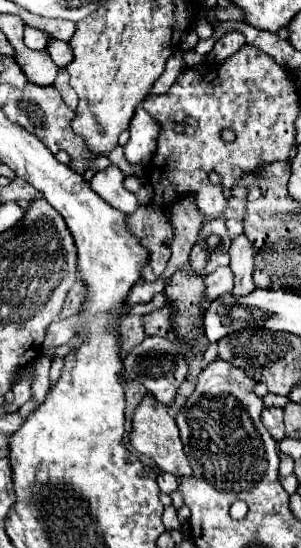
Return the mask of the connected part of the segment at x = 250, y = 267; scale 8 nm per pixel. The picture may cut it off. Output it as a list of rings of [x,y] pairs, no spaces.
[[[236,235],[230,245],[230,269],[234,273],[234,289],[232,295],[248,295],[256,289],[252,281],[254,273],[254,247],[246,235]]]

